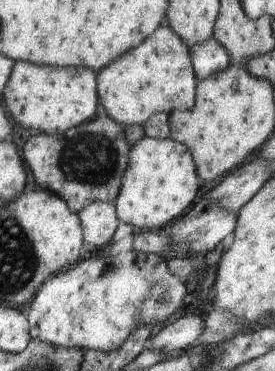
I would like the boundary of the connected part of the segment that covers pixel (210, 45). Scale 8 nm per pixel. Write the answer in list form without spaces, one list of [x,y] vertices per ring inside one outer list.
[[[209,38],[199,45],[189,46],[189,53],[198,81],[228,68],[232,63],[228,51],[214,38]]]

